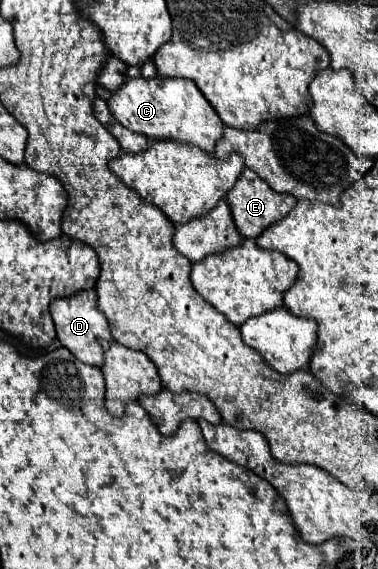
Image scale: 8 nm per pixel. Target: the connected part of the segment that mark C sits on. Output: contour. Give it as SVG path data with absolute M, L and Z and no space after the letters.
M127 79L119 91L111 93L107 105L123 127L157 141L171 139L187 145L197 145L207 155L213 155L213 147L223 135L225 127L209 101L189 79Z

